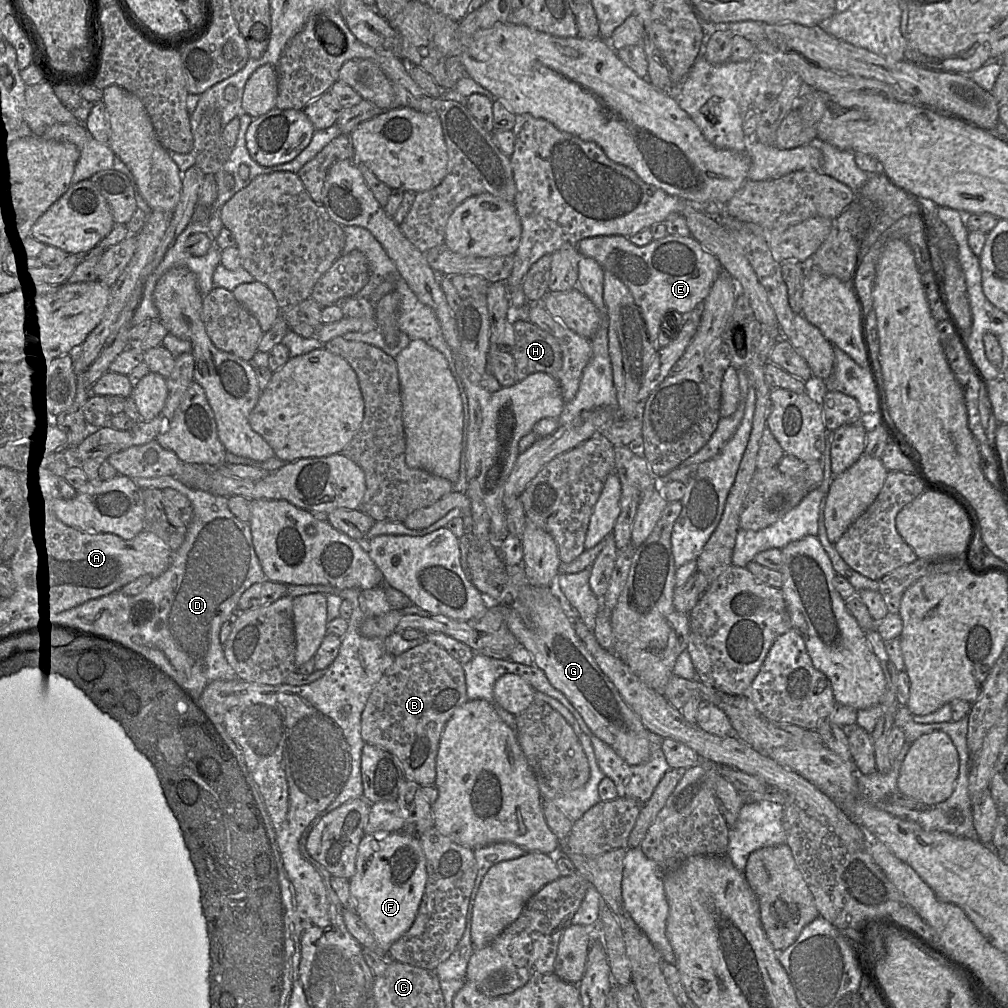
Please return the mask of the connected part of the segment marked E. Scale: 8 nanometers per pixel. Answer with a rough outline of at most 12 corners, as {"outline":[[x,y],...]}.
{"outline":[[692,236],[577,244],[630,291],[655,343],[722,273]]}

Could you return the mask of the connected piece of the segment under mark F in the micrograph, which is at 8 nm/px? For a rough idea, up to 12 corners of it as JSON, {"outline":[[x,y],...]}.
{"outline":[[364,834],[349,879],[379,949],[412,926],[426,885],[419,838]]}

